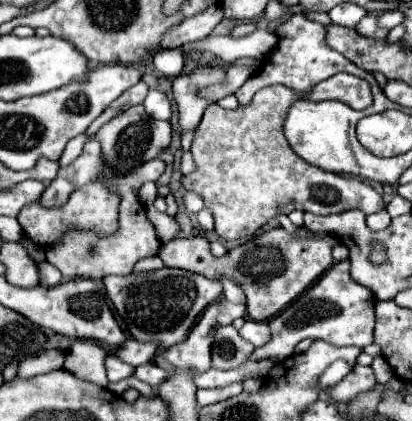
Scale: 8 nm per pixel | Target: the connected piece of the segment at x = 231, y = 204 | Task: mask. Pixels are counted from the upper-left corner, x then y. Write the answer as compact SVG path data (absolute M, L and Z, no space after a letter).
M276 84L260 89L252 97L250 105L224 111L216 103L208 105L204 117L194 133L192 157L198 169L182 179L188 191L202 195L206 207L214 213L216 233L224 241L236 241L252 237L262 225L280 213L294 209L312 211L314 215L344 213L348 209L360 209L366 215L384 209L382 195L370 185L354 177L342 177L338 173L322 171L304 159L300 159L282 135L282 123L286 111L296 93L284 85Z

